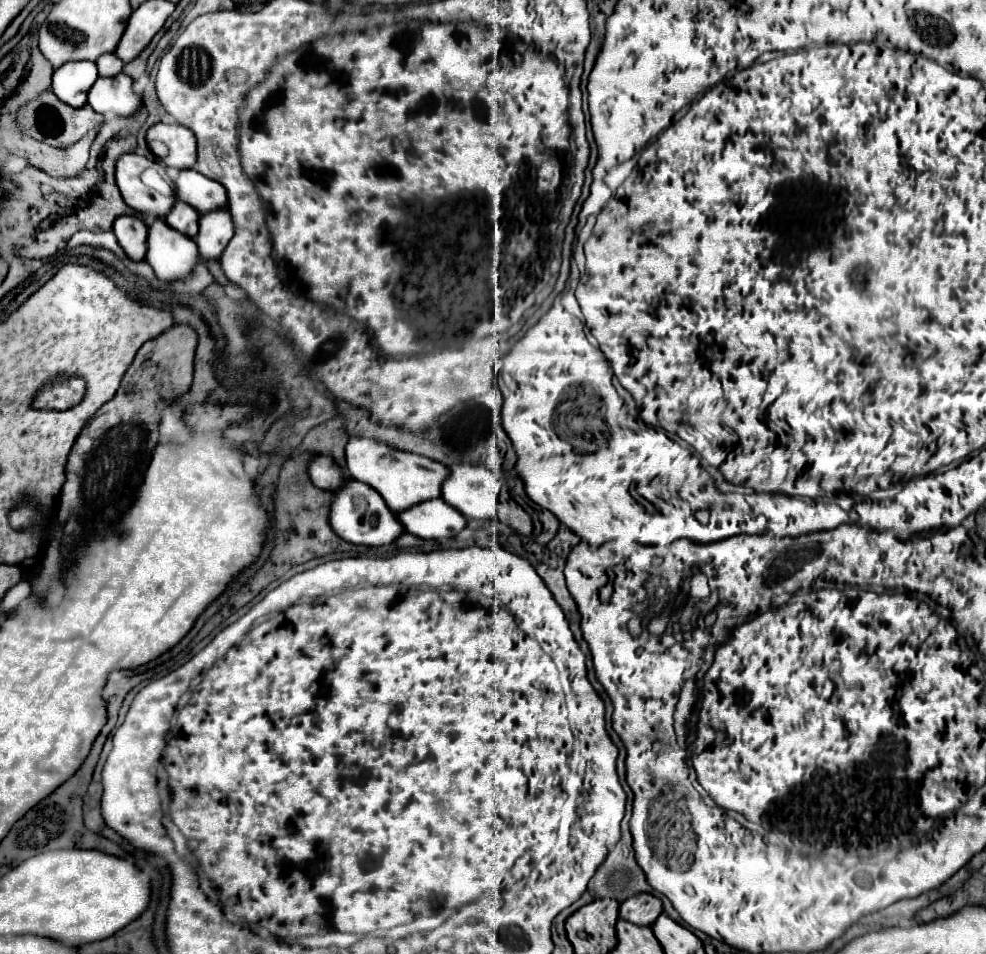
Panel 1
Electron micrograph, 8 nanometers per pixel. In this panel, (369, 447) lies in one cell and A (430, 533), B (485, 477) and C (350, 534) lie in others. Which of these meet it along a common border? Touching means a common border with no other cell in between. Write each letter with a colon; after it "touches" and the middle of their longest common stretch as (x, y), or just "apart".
A: touches (419, 503)
B: touches (444, 481)
C: touches (376, 491)

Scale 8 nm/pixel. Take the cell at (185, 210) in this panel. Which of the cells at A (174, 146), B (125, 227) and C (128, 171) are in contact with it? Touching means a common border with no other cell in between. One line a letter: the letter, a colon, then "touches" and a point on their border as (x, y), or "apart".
A: apart
B: apart
C: touches (170, 210)

